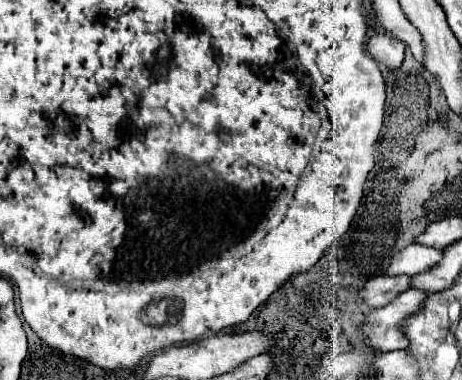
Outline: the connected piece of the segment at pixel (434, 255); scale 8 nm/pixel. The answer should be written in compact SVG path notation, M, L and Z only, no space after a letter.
M415 242L393 256L385 274L389 274L389 276L423 274L423 272L431 270L433 266L437 266L441 262L441 258L443 258L443 248L431 248L431 246L423 246L423 244Z

